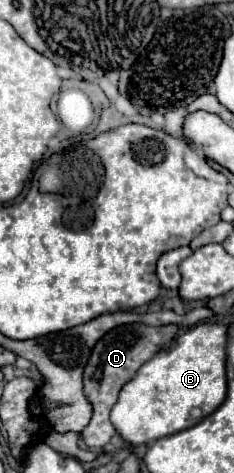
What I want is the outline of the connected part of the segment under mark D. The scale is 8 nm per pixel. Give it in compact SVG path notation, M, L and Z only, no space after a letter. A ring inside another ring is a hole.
M134 322L134 324L124 324L124 326L118 326L114 330L110 330L108 334L104 334L90 358L88 358L88 364L84 368L84 396L88 398L88 402L94 406L94 416L90 420L90 424L82 430L82 436L84 436L84 442L90 450L98 452L102 450L110 438L116 434L112 422L108 420L110 416L110 410L118 398L118 392L120 388L134 378L134 374L138 372L138 368L148 362L158 350L162 350L162 346L166 346L168 342L172 342L172 338L176 336L178 328L174 324L168 324L168 326L148 326L148 324L142 324L142 322Z

